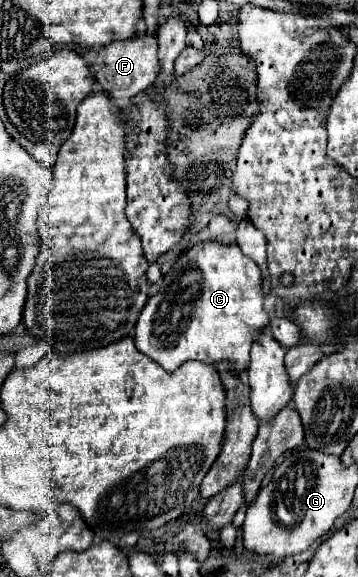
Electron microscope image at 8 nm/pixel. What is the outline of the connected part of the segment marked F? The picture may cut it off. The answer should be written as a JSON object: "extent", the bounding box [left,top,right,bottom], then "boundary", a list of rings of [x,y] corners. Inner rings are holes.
{"extent":[94,34,160,100],"boundary":[[[140,34],[130,40],[116,40],[104,48],[100,48],[98,58],[94,62],[94,76],[98,84],[114,98],[114,100],[126,100],[136,96],[138,92],[146,90],[154,84],[154,80],[160,74],[160,60],[156,56],[158,38],[154,34]]]}

